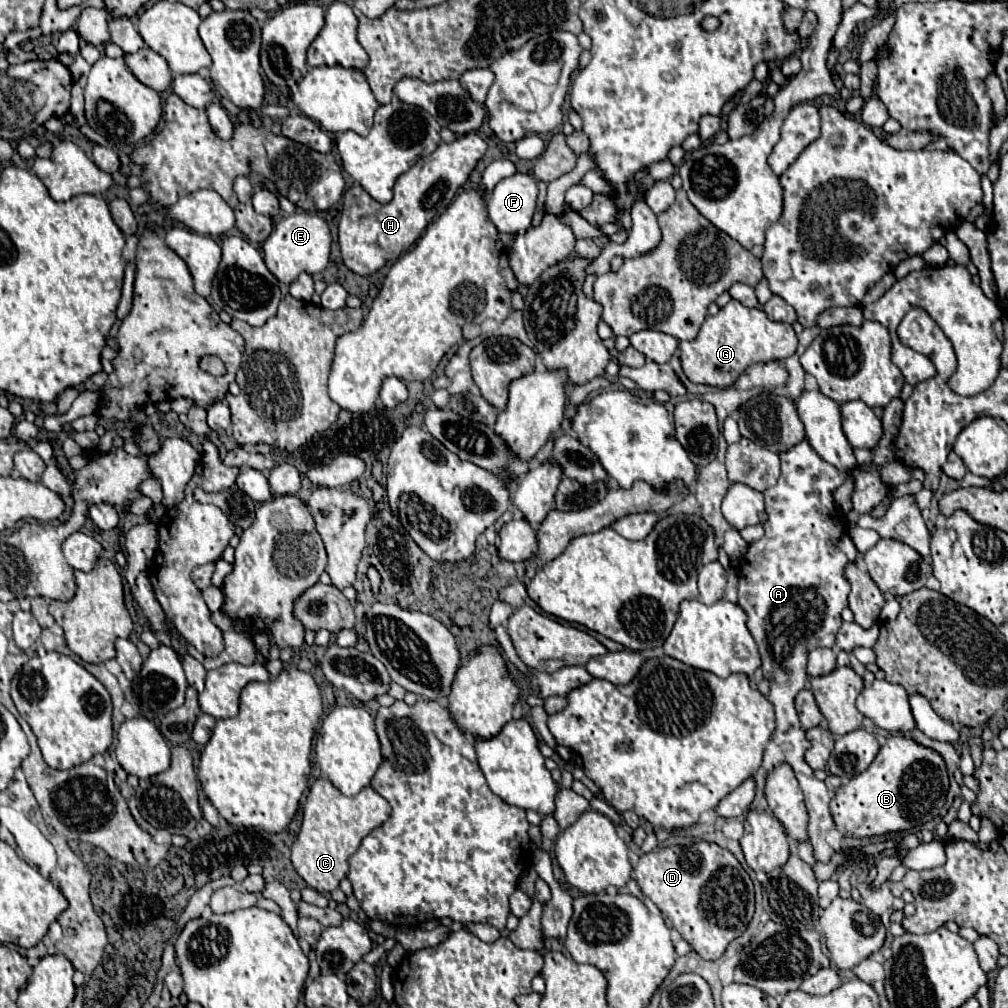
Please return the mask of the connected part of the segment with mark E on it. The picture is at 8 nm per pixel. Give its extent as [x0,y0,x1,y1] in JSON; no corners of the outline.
[262,210,332,286]

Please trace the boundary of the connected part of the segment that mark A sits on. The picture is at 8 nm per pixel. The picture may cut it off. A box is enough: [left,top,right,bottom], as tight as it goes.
[738,442,858,862]

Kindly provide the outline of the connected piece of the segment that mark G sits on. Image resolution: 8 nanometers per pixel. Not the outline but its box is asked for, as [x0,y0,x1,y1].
[680,300,798,388]

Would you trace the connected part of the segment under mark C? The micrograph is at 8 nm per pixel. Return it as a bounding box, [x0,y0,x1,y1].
[292,778,390,892]

